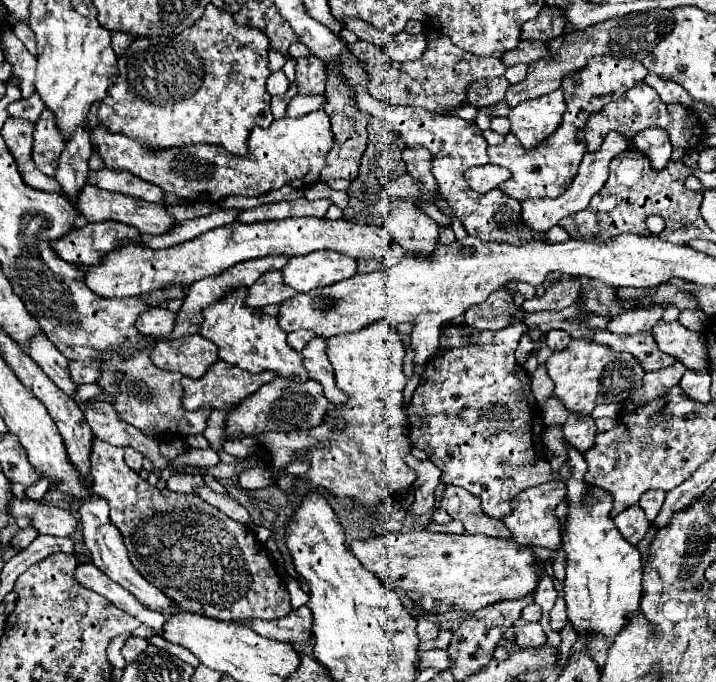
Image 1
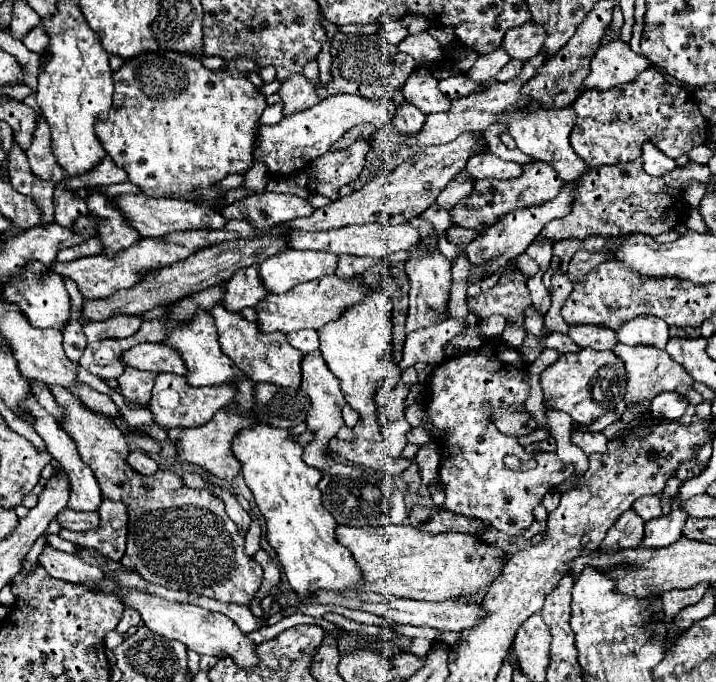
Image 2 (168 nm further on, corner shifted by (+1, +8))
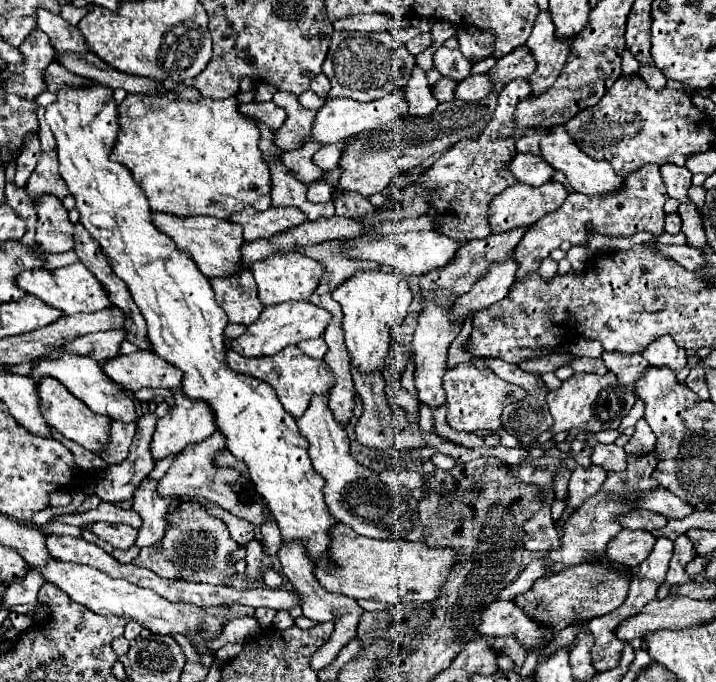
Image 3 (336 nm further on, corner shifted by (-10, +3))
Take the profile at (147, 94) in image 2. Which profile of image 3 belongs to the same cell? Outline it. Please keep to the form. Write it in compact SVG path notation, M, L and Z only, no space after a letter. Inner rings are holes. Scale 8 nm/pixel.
M174 86L178 96L138 96L128 94L124 102L118 106L118 140L110 154L112 160L124 164L136 184L146 192L150 208L154 212L176 214L178 218L190 218L196 214L208 214L226 218L240 212L246 206L256 210L268 210L270 206L270 178L268 166L262 162L258 150L260 130L258 126L244 114L238 112L236 96L226 100L210 100L204 98L192 86Z

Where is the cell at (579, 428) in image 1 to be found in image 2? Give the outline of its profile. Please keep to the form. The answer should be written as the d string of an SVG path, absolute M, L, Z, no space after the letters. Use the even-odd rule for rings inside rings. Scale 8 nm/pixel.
M573 429L571 431L571 443L581 447L585 451L585 455L607 451L607 447L605 447L607 439L601 433L589 433L589 431L581 431L581 429Z

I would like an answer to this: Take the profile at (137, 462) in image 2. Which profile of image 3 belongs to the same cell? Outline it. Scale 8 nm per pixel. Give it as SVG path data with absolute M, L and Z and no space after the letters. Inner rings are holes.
M144 480L140 488L134 492L134 510L142 516L144 526L138 532L136 544L140 548L144 546L156 546L164 538L164 526L166 526L166 514L172 504L172 498L160 498L156 492L154 480Z

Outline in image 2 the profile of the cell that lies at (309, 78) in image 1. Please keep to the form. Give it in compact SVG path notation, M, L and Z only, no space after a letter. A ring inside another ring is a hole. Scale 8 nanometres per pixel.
M303 73L301 75L291 75L279 89L279 95L285 103L285 115L291 115L295 111L303 111L313 107L319 97L317 97L317 85L311 83Z

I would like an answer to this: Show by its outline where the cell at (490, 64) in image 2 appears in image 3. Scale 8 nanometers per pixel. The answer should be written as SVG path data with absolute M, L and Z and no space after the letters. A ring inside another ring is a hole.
M472 74L466 80L458 82L456 86L456 98L464 102L476 102L486 98L492 92L492 82L488 74Z

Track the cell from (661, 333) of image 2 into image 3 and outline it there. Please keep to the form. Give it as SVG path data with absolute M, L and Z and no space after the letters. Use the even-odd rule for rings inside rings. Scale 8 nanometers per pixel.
M670 336L658 338L642 354L652 366L668 366L674 372L680 372L686 366L686 350L678 348Z

